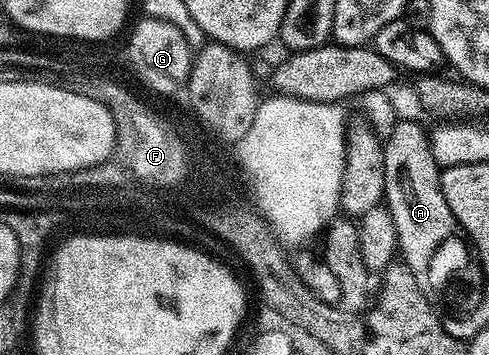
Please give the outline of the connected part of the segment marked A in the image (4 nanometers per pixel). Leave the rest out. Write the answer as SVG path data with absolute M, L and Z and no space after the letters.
M399 120L393 130L386 137L383 144L385 168L385 189L384 203L388 207L393 224L396 225L398 252L401 262L412 271L416 278L416 285L419 285L420 291L425 295L431 296L433 289L428 278L428 269L430 261L434 256L434 251L438 245L455 232L456 224L454 214L448 207L442 191L441 167L435 161L434 154L431 151L430 138L426 129L422 129L414 121Z

